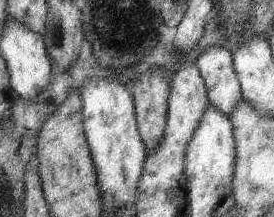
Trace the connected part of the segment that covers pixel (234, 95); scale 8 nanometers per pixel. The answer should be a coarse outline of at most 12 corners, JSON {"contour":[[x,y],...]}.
{"contour":[[209,48],[194,65],[206,105],[229,117],[241,99],[230,53]]}

